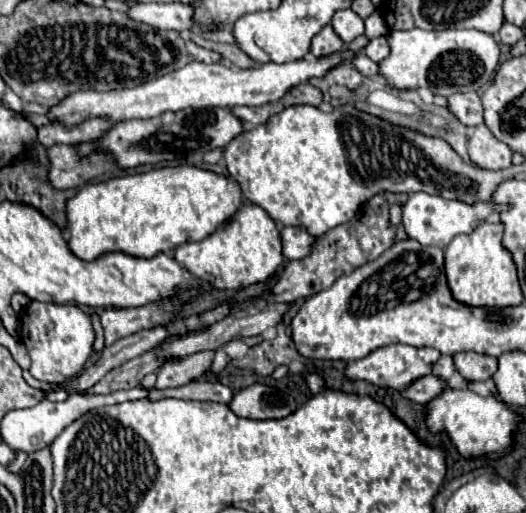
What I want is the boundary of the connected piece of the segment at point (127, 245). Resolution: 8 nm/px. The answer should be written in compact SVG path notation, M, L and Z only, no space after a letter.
M194 165L152 169L114 177L98 185L88 183L68 201L68 243L72 253L84 261L92 261L108 251L154 257L186 241L206 239L242 207L242 201L242 189L234 179Z

